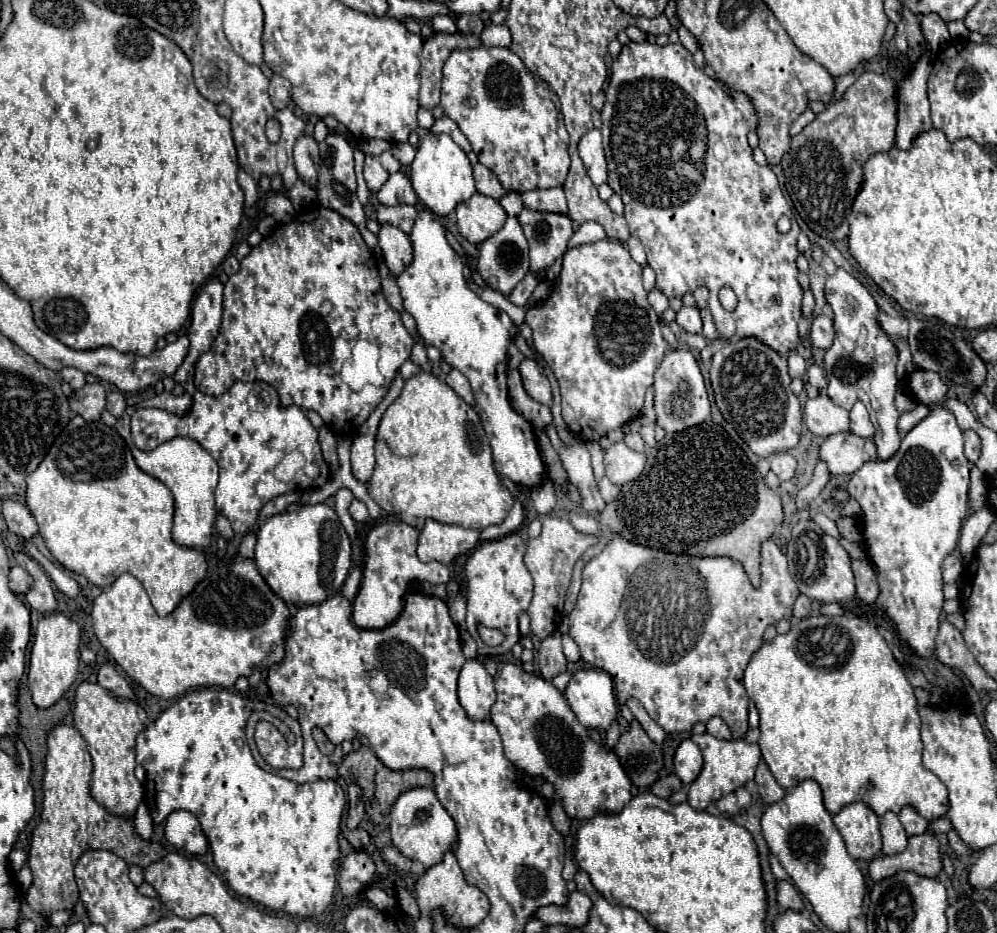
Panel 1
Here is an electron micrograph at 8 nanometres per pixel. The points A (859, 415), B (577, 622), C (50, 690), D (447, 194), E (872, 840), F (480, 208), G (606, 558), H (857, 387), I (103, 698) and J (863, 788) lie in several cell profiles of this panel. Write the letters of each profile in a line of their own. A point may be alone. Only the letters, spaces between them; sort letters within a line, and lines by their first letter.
A
B G
C
D
E
F
H
I
J

